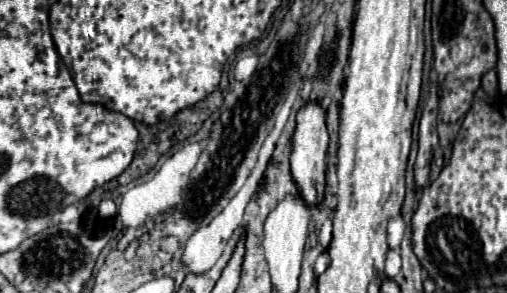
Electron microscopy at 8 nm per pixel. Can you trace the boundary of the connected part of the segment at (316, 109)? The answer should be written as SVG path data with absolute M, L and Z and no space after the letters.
M318 100L306 102L296 114L296 130L292 136L290 166L294 180L306 204L318 204L324 198L326 188L326 150L328 150L328 130L326 130L326 110Z

